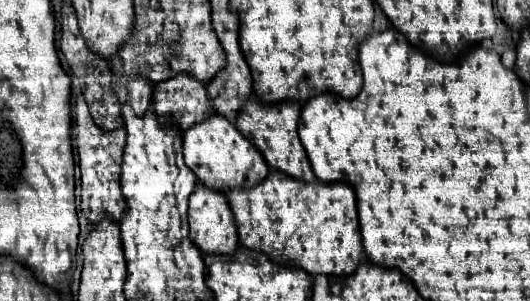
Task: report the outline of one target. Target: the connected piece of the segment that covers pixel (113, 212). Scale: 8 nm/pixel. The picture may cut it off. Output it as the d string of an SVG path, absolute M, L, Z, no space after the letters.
M78 95L74 111L76 111L76 145L78 145L80 171L82 171L82 187L80 187L82 211L90 223L98 223L104 215L120 221L122 211L126 209L126 203L120 191L120 165L122 165L122 151L126 145L126 131L124 127L116 131L98 129L98 125L92 121L88 113L84 95Z

